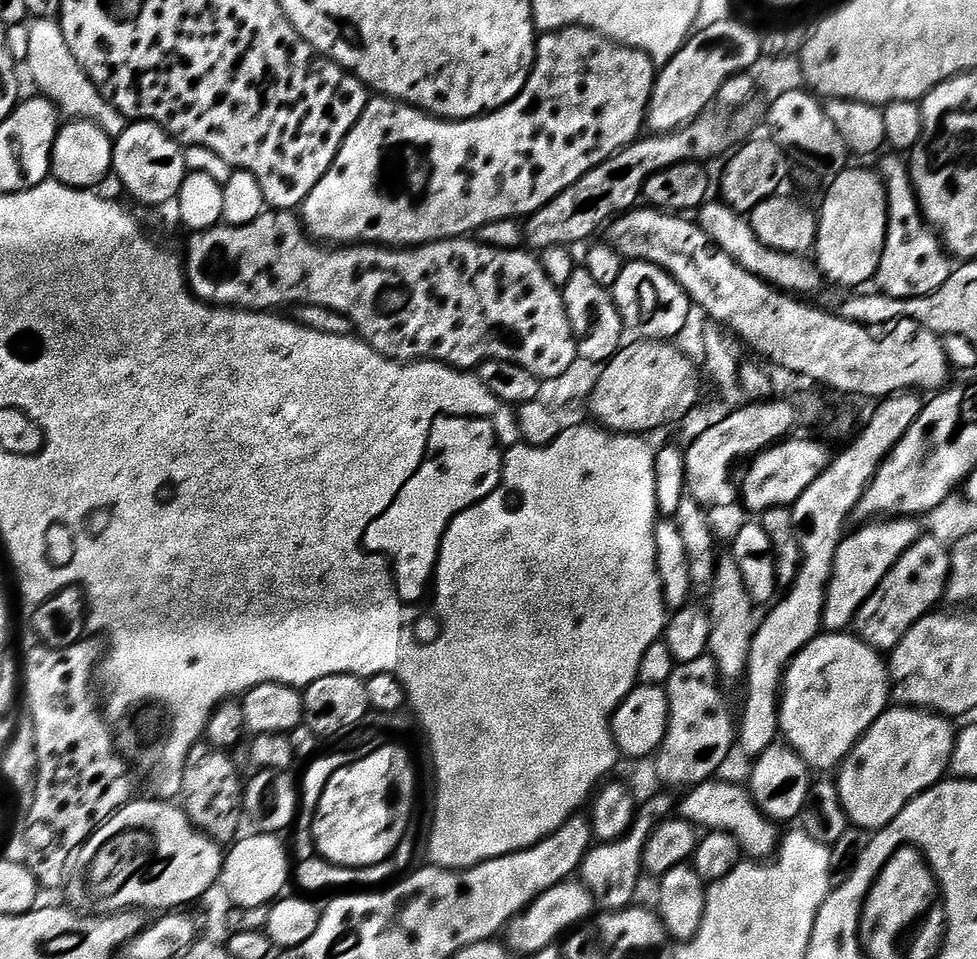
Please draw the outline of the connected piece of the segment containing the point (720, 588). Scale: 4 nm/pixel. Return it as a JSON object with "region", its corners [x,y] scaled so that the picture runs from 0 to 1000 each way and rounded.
{"region":[[[752,583],[738,587],[733,594],[733,605],[727,614],[729,630],[727,641],[729,644],[729,661],[725,670],[725,680],[737,696],[737,704],[742,710],[763,708],[766,699],[770,667],[774,664],[776,654],[775,631],[768,624],[759,594]]]}

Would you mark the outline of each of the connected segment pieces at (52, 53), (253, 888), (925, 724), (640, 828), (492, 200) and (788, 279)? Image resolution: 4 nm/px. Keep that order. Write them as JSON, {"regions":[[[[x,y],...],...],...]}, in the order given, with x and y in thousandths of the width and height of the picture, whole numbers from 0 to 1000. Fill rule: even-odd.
{"regions":[[[[34,20],[29,25],[31,31],[31,56],[27,64],[29,75],[38,88],[40,99],[48,100],[67,122],[75,126],[91,125],[99,129],[113,143],[124,142],[131,135],[132,126],[100,94],[100,90],[80,69],[80,60],[72,56],[72,48],[68,48],[68,35],[63,35],[57,21]]],[[[282,870],[261,871],[247,871],[232,885],[229,908],[225,911],[224,921],[227,926],[229,922],[230,932],[243,947],[268,947],[277,944],[292,929],[290,926],[297,922],[297,888],[296,885],[295,888],[291,885],[291,880],[287,877],[290,875]]],[[[913,736],[905,741],[858,801],[860,831],[869,856],[877,863],[905,863],[937,830],[967,812],[979,777],[980,760],[974,755],[971,748],[945,738]]],[[[676,824],[672,830],[654,839],[651,855],[647,863],[635,876],[623,876],[611,879],[603,884],[602,894],[596,902],[596,920],[606,929],[607,937],[615,948],[624,951],[635,951],[638,947],[648,946],[651,929],[655,926],[655,913],[659,909],[659,883],[665,870],[671,864],[677,855],[683,855],[689,850],[689,827]]],[[[589,25],[582,29],[573,29],[570,33],[558,33],[550,41],[549,67],[541,77],[537,92],[520,109],[514,111],[509,117],[486,121],[484,125],[455,125],[408,104],[378,103],[375,115],[371,115],[371,123],[366,123],[366,127],[358,136],[354,148],[350,148],[338,177],[334,177],[330,190],[325,190],[325,194],[321,194],[321,198],[317,198],[317,202],[310,211],[309,233],[314,245],[324,252],[339,252],[344,257],[367,253],[390,257],[437,257],[446,250],[460,251],[482,247],[487,244],[483,242],[497,237],[498,234],[508,236],[514,229],[545,225],[555,215],[559,215],[559,211],[571,206],[571,202],[575,202],[575,198],[588,194],[588,190],[592,190],[592,186],[604,181],[604,177],[608,177],[608,173],[616,173],[616,169],[620,169],[639,154],[644,154],[650,146],[656,145],[661,133],[667,91],[671,88],[672,78],[671,64],[657,52],[634,46],[633,43],[625,42],[623,38],[618,38],[607,29],[596,29]]],[[[722,212],[721,216],[715,218],[716,239],[736,257],[739,263],[751,269],[751,273],[755,273],[759,282],[772,286],[777,292],[783,292],[791,300],[803,307],[818,307],[823,311],[827,311],[830,304],[837,303],[842,296],[845,296],[845,289],[834,270],[817,263],[801,263],[784,257],[784,252],[780,252],[776,244],[772,244],[772,236],[765,224],[751,220],[746,213],[729,212]]]]}

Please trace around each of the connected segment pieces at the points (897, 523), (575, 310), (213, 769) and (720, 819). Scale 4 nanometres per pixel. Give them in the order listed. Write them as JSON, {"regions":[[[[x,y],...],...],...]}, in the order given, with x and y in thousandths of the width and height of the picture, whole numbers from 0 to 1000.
{"regions":[[[[901,540],[880,548],[873,559],[872,556],[865,558],[858,569],[852,608],[847,610],[847,633],[843,636],[843,655],[847,659],[864,659],[867,651],[869,654],[875,648],[880,633],[892,624],[903,603],[907,603],[907,599],[916,590],[919,582],[923,582],[923,578],[927,578],[927,574],[931,574],[931,569],[936,569],[936,565],[942,562],[944,558],[942,546],[943,543],[938,540]]],[[[598,277],[591,278],[586,283],[585,289],[576,296],[575,303],[577,306],[579,327],[583,332],[585,347],[590,350],[590,365],[593,374],[595,376],[603,375],[604,379],[610,380],[609,382],[617,381],[619,377],[625,375],[635,366],[641,355],[641,351],[639,351],[641,349],[639,333],[635,331],[633,319],[626,313],[625,303],[613,297]]],[[[212,774],[199,777],[190,790],[184,825],[187,845],[197,854],[198,861],[226,882],[236,881],[243,875],[246,858],[252,855],[251,819],[248,813],[246,818],[246,805],[233,788],[236,787],[230,781],[219,780]]],[[[730,811],[712,819],[703,827],[700,835],[695,835],[694,847],[708,859],[720,861],[731,868],[746,868],[757,880],[757,887],[763,894],[774,899],[782,899],[793,894],[800,875],[795,856],[789,855],[770,833],[769,825],[757,818],[748,818],[745,813]]]]}

